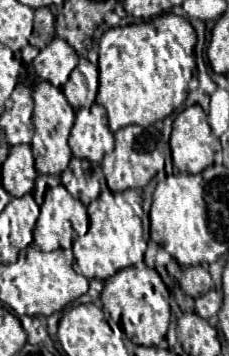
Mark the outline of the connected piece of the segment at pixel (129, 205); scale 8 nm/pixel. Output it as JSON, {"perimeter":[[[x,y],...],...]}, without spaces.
{"perimeter":[[[109,189],[93,201],[89,211],[89,231],[75,239],[72,251],[77,261],[77,271],[89,279],[107,279],[119,269],[133,267],[143,263],[147,240],[144,238],[142,226],[142,198],[135,190],[129,189],[123,193],[111,193]]]}

